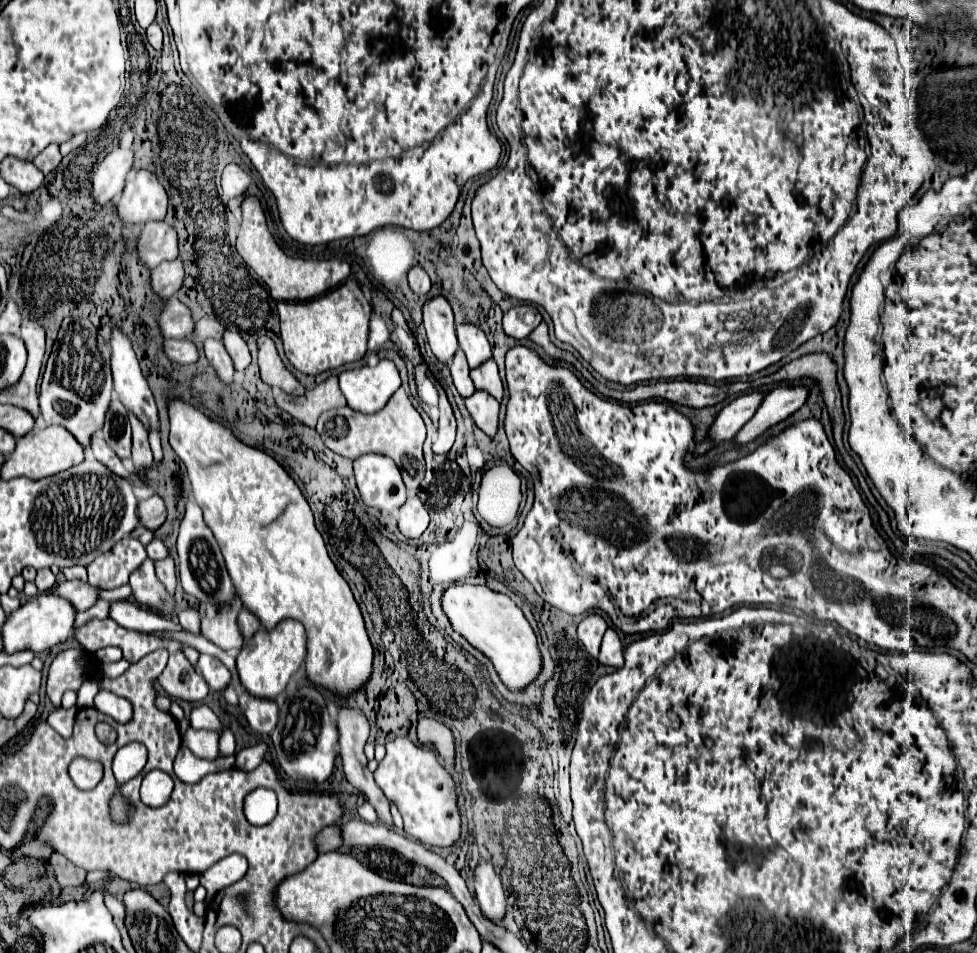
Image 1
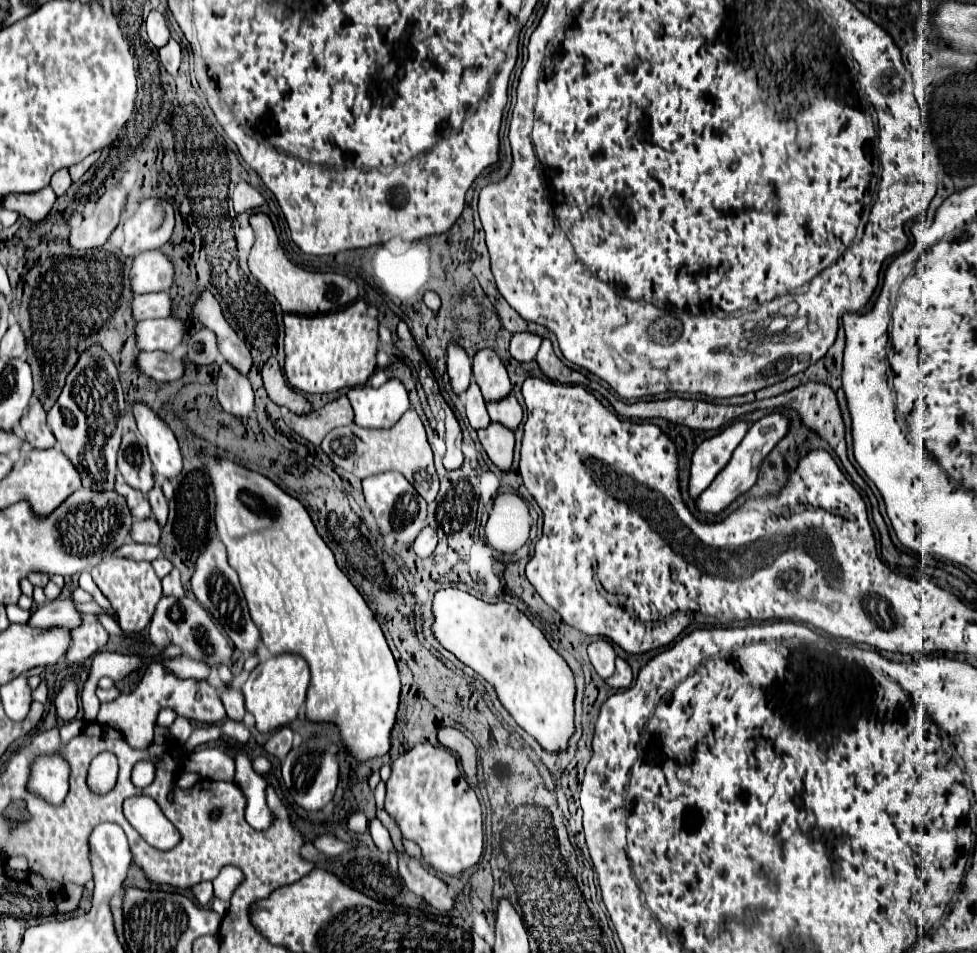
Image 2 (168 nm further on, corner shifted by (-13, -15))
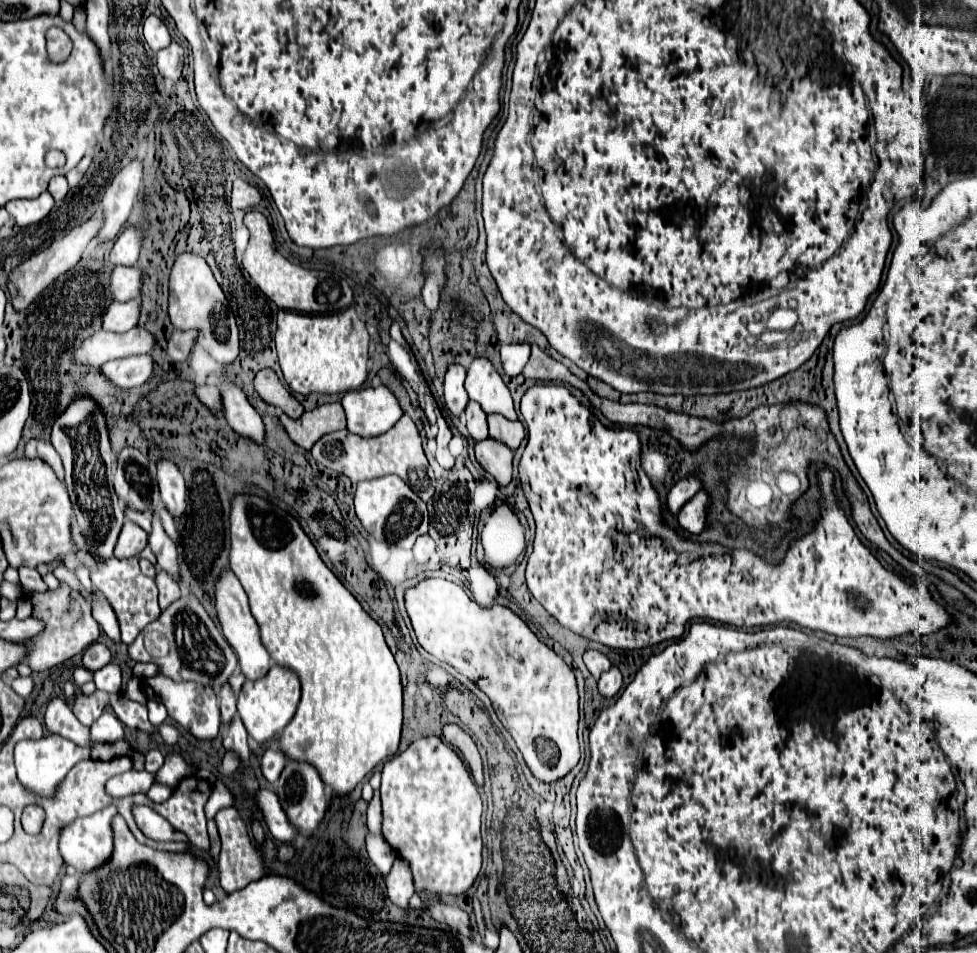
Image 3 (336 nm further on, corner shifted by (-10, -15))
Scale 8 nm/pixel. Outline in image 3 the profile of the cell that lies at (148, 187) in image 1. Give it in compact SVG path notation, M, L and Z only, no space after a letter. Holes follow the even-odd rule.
M128 227L126 231L122 231L118 235L112 251L110 251L110 263L112 265L124 265L124 267L136 265L142 237L144 237L144 233L138 231L136 227Z

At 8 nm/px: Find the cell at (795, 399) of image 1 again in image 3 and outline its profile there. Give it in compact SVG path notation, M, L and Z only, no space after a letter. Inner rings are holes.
M700 491L678 511L680 529L690 535L698 535L706 523L706 509L708 509L708 495Z

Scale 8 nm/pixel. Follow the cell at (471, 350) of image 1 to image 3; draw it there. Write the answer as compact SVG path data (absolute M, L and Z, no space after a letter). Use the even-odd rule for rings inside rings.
M478 357L472 361L464 387L466 387L468 397L472 401L480 403L480 407L486 415L496 413L496 415L502 415L510 421L518 419L510 391L488 359Z

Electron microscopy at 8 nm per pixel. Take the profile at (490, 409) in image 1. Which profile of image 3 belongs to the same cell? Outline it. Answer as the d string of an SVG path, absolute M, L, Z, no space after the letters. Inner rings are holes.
M484 439L474 445L476 451L476 461L480 467L490 473L498 485L508 485L512 481L512 459L514 453L504 447L502 443L496 443L494 439Z

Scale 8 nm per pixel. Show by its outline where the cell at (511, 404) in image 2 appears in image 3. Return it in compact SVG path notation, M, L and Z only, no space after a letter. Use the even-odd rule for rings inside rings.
M490 415L488 417L488 429L490 439L504 443L512 451L516 451L524 439L524 425L520 421L508 421L502 415Z

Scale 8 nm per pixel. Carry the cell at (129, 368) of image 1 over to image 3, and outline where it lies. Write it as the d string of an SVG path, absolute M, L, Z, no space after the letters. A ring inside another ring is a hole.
M170 461L158 463L158 479L160 479L160 497L164 507L170 511L174 519L184 517L186 513L186 485L178 467Z

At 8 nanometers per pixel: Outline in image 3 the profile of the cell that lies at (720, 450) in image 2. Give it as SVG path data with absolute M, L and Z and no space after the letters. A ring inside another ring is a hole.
M690 477L690 479L682 479L678 481L670 491L668 491L668 497L666 497L666 507L668 511L674 515L680 511L680 507L690 501L700 489L700 481L698 477Z

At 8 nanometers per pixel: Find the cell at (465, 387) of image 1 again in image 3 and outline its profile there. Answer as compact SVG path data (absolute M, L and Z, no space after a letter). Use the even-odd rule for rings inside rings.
M468 403L466 411L464 411L464 421L468 427L468 433L474 441L482 441L488 439L488 425L486 425L486 415L484 411L480 411L480 407L476 407L476 403Z

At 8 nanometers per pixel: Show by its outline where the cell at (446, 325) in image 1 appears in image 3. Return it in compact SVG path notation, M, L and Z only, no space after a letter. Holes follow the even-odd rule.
M450 365L448 373L444 377L444 399L446 407L454 417L458 417L466 405L468 405L468 393L464 391L464 379L466 379L466 369L460 365Z

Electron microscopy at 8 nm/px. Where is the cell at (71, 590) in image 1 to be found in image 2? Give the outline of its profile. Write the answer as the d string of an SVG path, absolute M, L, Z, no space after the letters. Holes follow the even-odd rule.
M59 597L55 601L49 601L41 605L29 619L35 627L69 627L77 629L83 623L83 613L77 609L75 601L71 597Z

